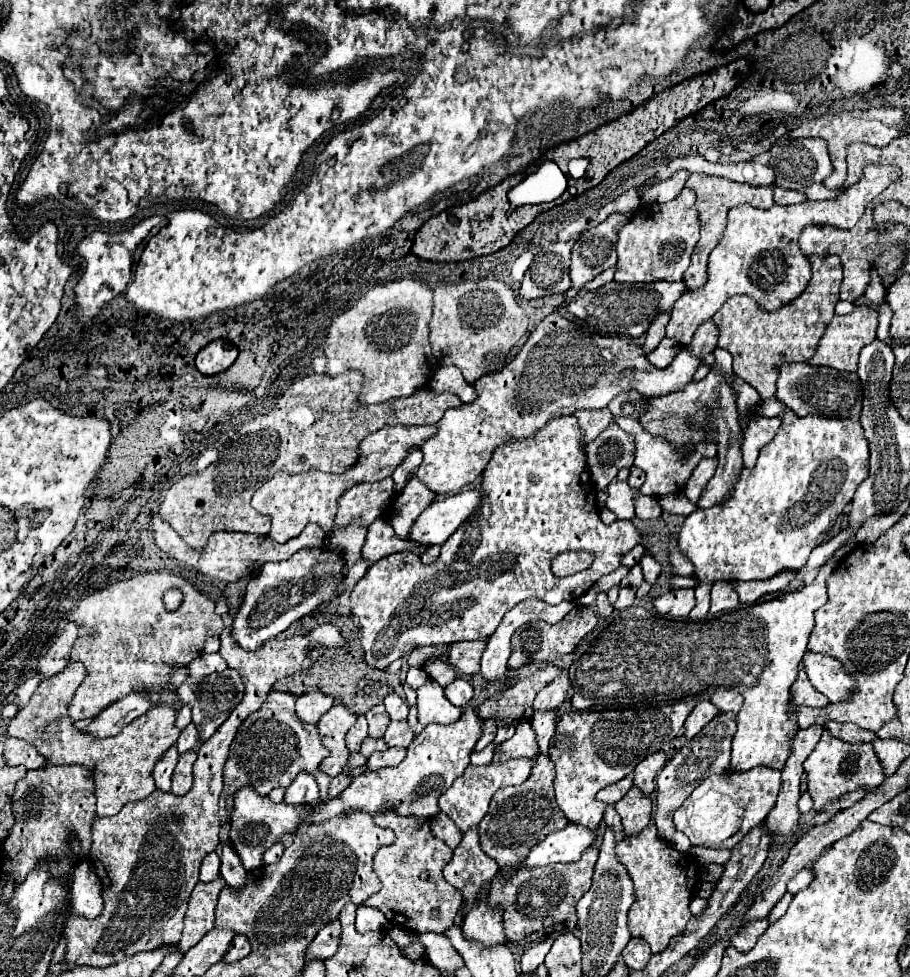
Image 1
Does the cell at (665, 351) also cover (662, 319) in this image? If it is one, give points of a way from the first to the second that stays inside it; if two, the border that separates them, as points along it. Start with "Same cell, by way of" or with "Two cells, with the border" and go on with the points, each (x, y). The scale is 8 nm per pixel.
Two cells, with the border (645, 353), (654, 350), (654, 348), (656, 348), (656, 346), (658, 346), (658, 344), (660, 344), (660, 342), (665, 337)

